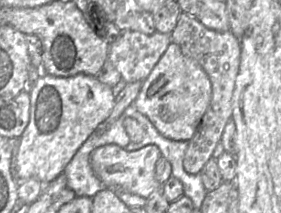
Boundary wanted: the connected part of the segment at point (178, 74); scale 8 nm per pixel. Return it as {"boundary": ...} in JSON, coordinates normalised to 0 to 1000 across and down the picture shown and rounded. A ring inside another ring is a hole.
{"boundary":[[[609,197],[509,380],[498,432],[470,488],[587,648],[673,662],[747,488],[751,437],[751,385],[719,315],[694,282],[658,263],[633,207]]]}

